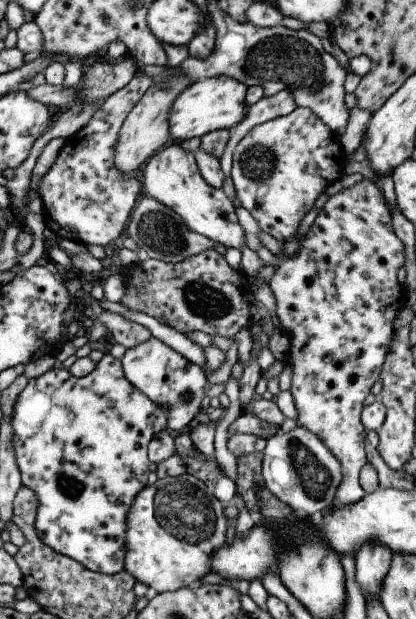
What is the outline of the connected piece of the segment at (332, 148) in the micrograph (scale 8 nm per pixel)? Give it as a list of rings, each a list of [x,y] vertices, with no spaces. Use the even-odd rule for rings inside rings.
[[[296,107],[288,116],[278,117],[249,130],[235,146],[231,177],[240,204],[256,219],[262,232],[285,243],[296,234],[304,215],[314,207],[318,196],[345,174],[349,154],[323,120],[308,107]]]

